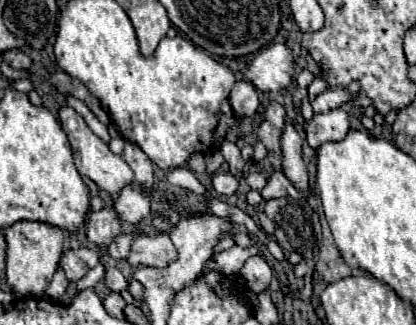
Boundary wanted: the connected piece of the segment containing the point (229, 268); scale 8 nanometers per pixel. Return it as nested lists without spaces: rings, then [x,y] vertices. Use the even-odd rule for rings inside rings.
[[[256,244],[247,249],[235,245],[229,250],[217,253],[210,258],[204,265],[202,272],[207,272],[207,270],[218,270],[226,275],[231,273],[237,274],[245,261],[249,257],[259,254],[259,252],[260,249]]]

